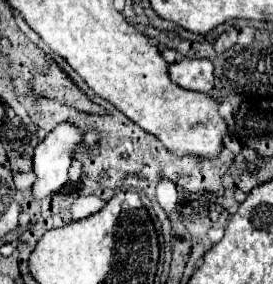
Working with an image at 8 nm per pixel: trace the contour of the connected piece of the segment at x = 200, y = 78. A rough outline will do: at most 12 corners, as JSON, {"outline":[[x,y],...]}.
{"outline":[[211,60],[169,66],[181,88],[209,94],[215,82]]}

